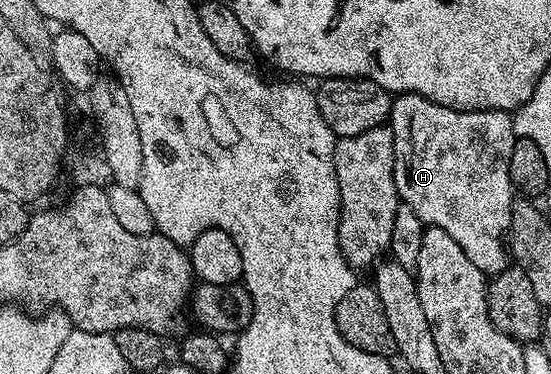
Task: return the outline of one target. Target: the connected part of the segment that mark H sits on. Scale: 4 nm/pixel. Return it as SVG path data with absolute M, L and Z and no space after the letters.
M403 92L393 97L388 127L394 136L394 181L396 182L399 201L405 207L411 208L421 218L423 225L446 231L460 245L460 250L464 250L464 254L468 254L469 260L476 265L476 270L480 270L490 278L503 272L508 267L508 240L506 235L510 223L510 208L516 199L514 183L510 181L510 159L512 158L512 146L516 139L513 115L509 112L502 112L499 108L480 110L479 112L461 112L460 110L452 110L448 106L440 106L431 100L424 100L411 92Z

